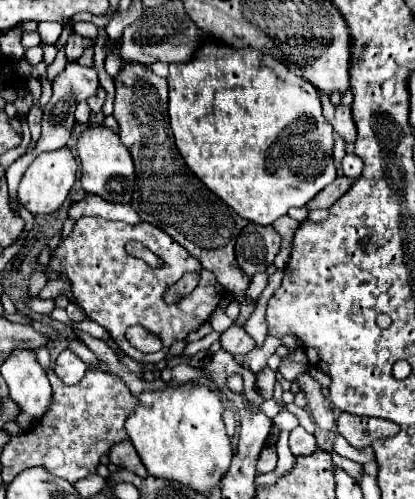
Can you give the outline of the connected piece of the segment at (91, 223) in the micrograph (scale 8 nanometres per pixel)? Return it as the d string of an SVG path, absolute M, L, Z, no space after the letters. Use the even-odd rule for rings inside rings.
M79 218L73 226L73 232L65 240L61 240L53 256L57 258L51 258L49 270L53 270L55 274L65 274L69 278L73 302L83 308L87 318L101 324L113 336L113 340L117 340L119 348L123 348L125 354L141 364L161 362L173 342L185 340L189 332L195 332L211 318L225 292L225 288L217 284L215 276L201 268L199 260L195 260L169 234L149 222L127 224L111 222L105 218ZM129 240L145 242L145 246L163 260L163 266L151 268L147 262L129 256L125 252L125 242ZM185 272L201 272L197 288L191 294L185 294L181 300L167 304L167 288L175 284ZM135 324L147 328L161 338L161 352L143 354L125 340L125 330Z

